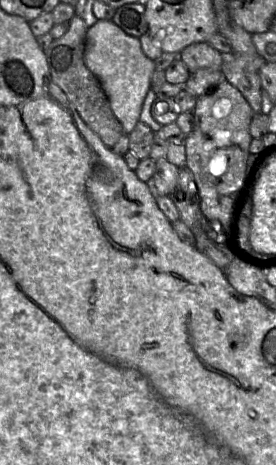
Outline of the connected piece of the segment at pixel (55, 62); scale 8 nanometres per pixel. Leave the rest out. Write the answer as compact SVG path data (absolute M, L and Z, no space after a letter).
M73 16L68 23L66 33L58 39L53 39L50 46L44 50L51 78L64 92L86 125L100 137L108 148L112 148L125 134L123 127L112 112L99 80L85 64L87 26L78 16Z

